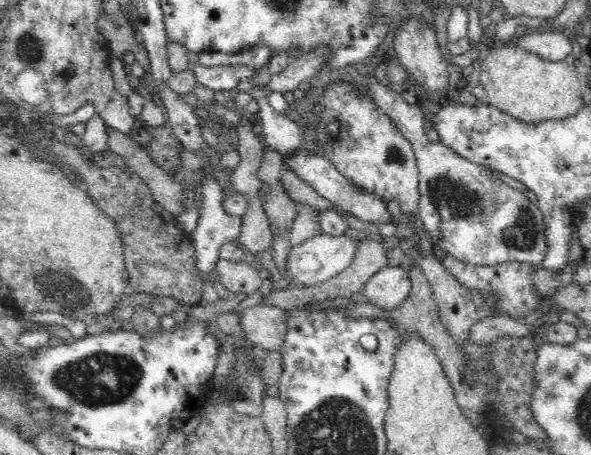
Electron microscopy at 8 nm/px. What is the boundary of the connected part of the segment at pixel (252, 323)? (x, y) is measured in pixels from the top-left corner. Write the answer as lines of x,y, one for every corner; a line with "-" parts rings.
263,303
244,310
241,326
250,345
260,345
267,351
279,351
288,330
284,309

